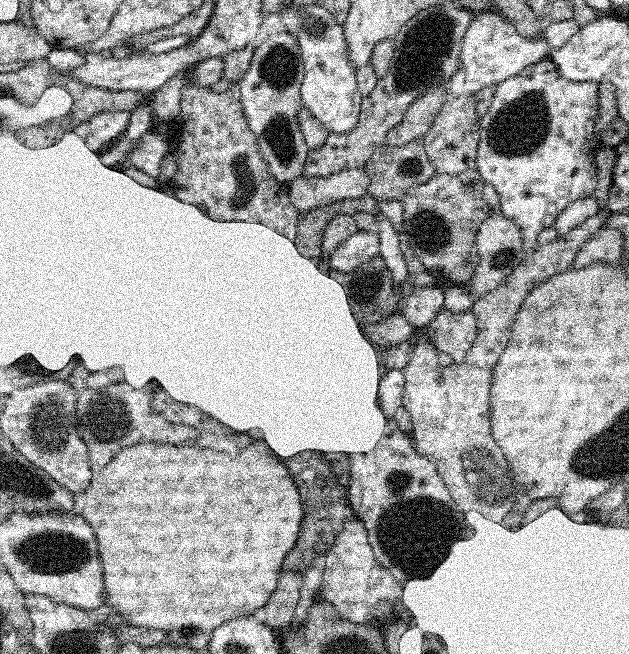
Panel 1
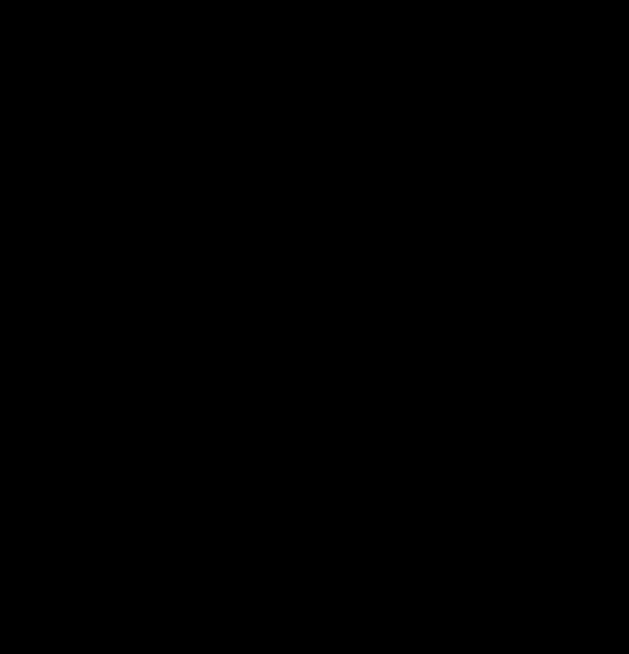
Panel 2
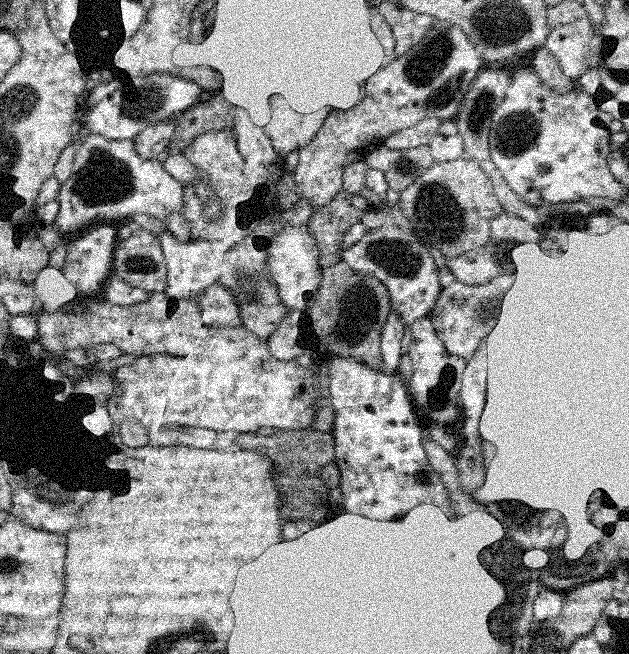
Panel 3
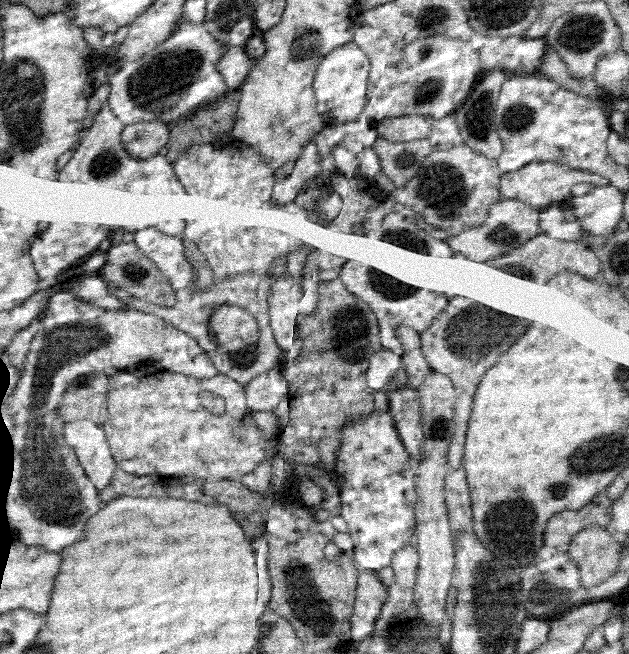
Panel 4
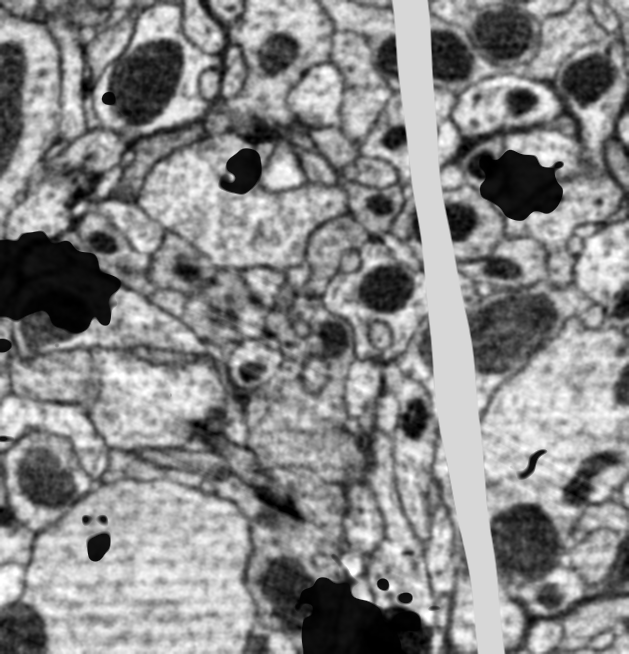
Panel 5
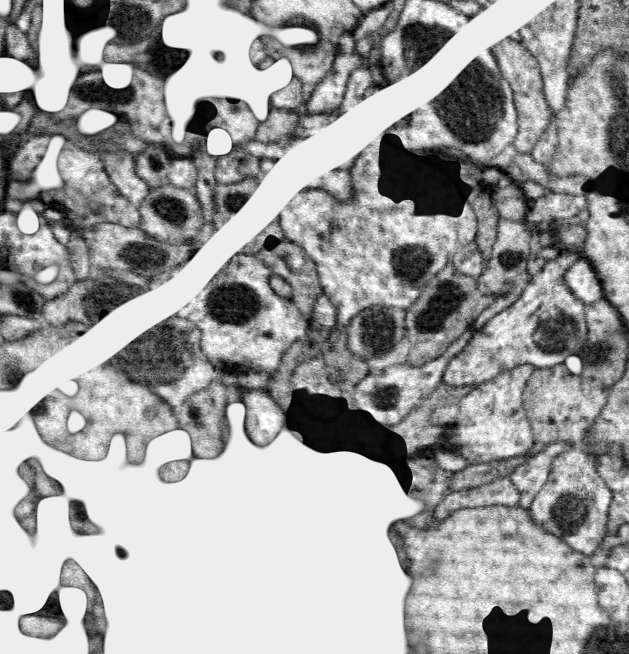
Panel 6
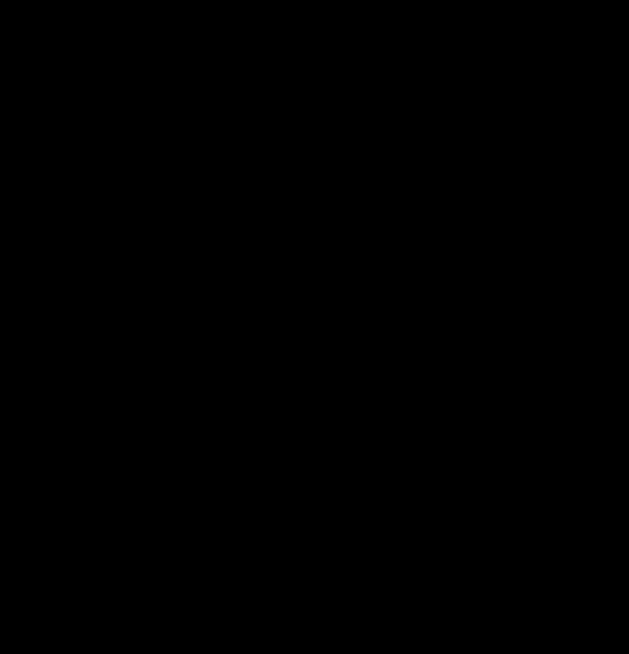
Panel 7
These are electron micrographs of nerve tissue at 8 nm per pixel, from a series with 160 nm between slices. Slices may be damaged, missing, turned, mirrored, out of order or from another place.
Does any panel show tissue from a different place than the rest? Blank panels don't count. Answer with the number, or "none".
none

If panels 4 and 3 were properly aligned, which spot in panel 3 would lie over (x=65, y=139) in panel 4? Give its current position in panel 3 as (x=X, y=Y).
(x=58, y=155)

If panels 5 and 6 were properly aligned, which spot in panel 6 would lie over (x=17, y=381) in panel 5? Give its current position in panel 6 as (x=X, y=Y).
(x=603, y=396)

